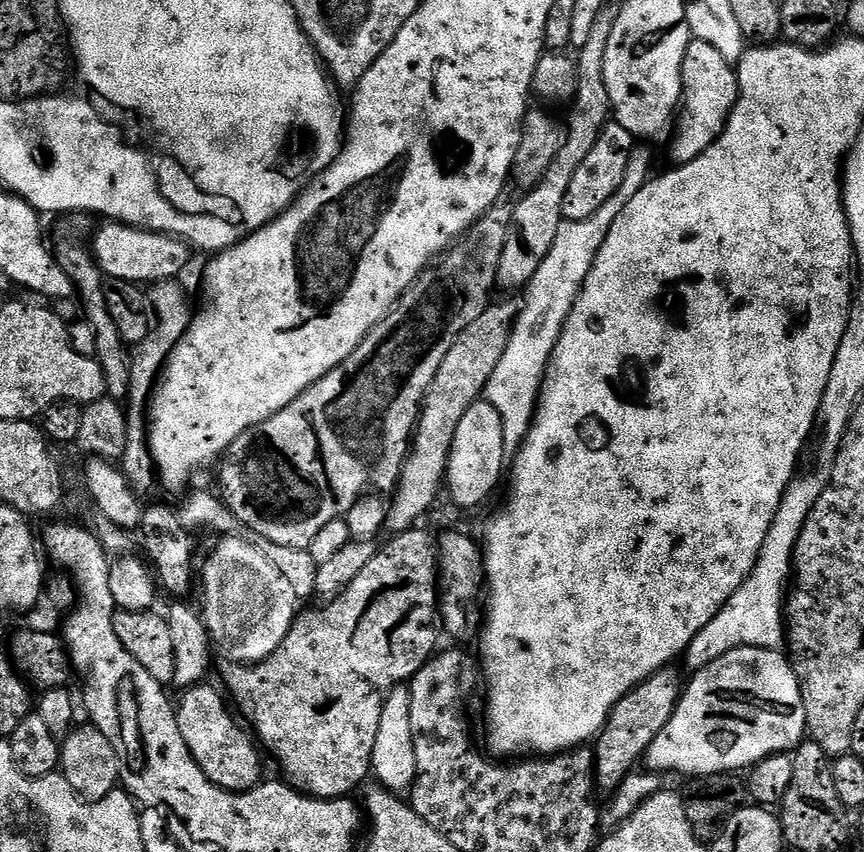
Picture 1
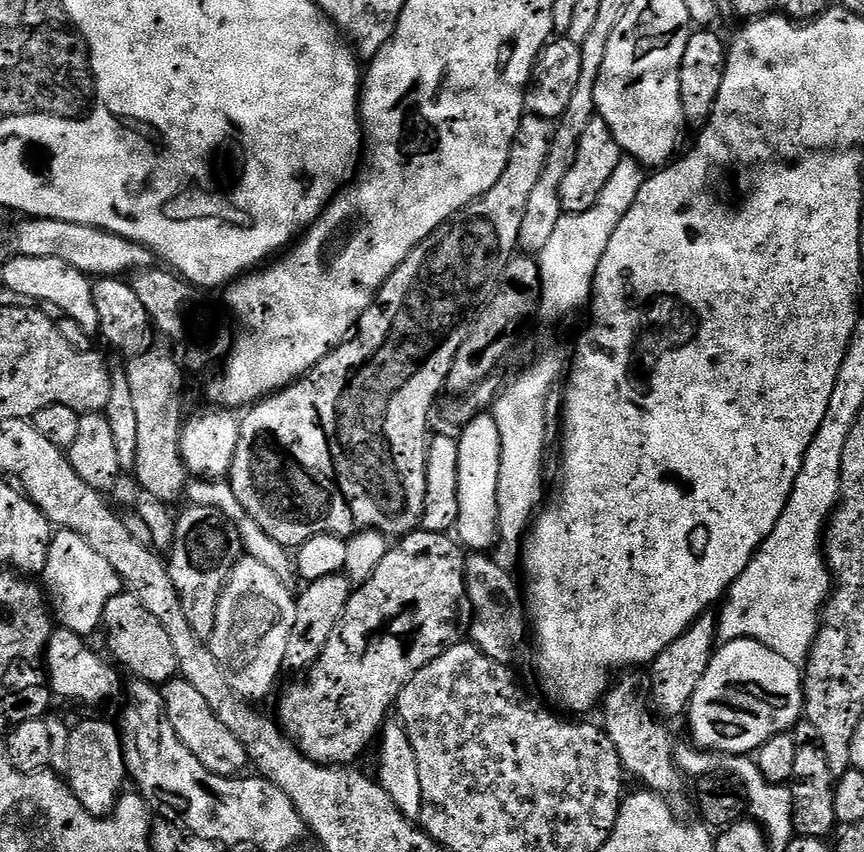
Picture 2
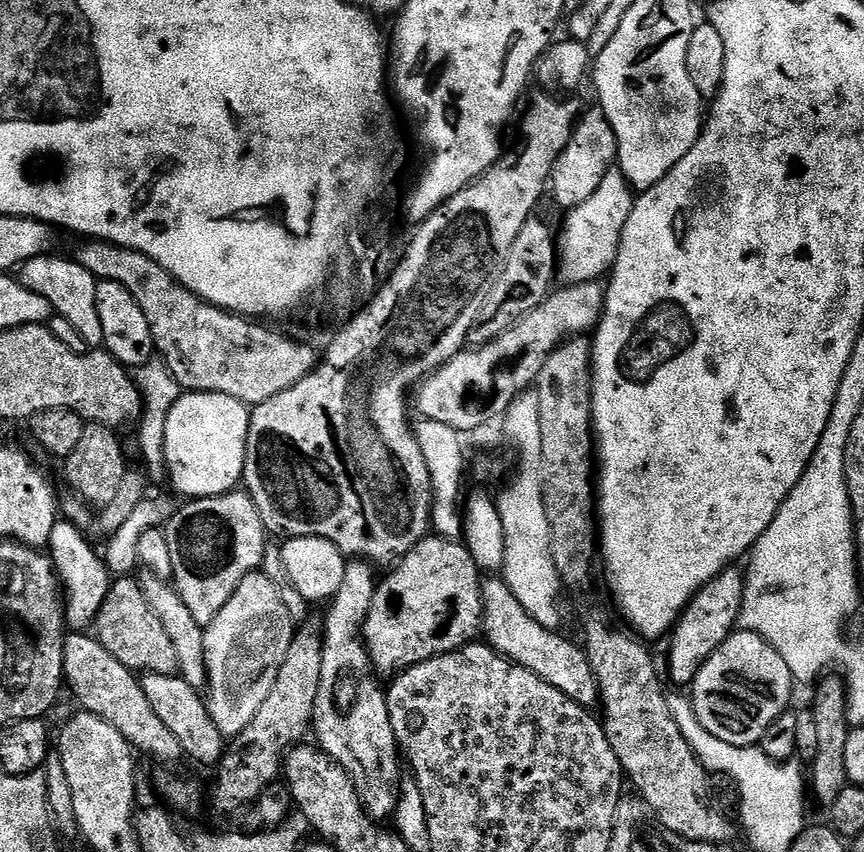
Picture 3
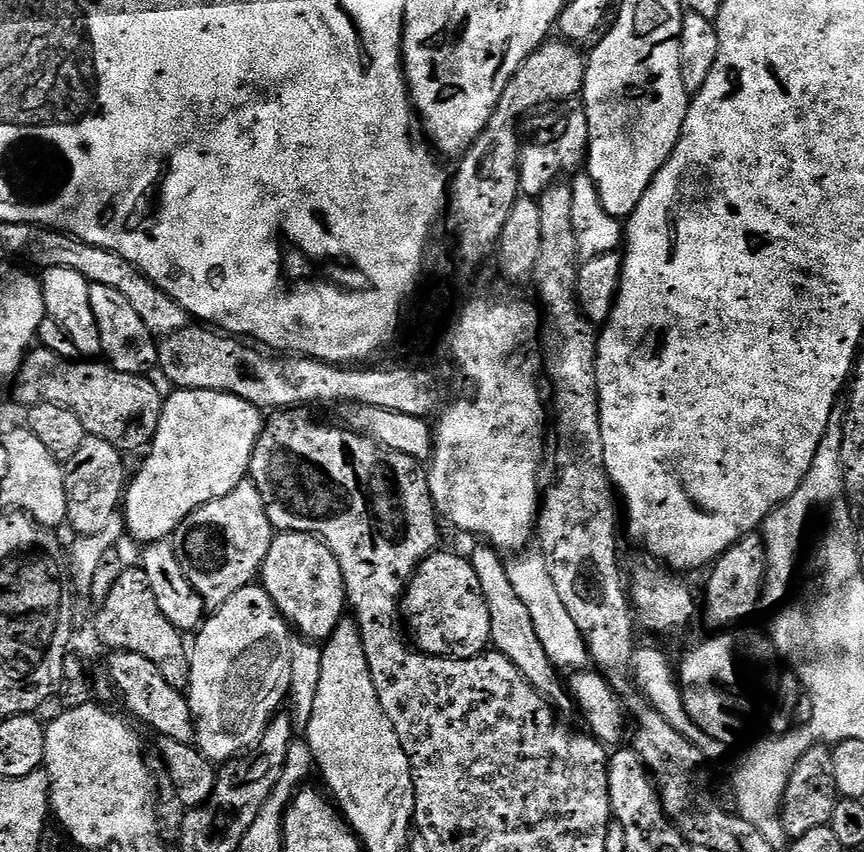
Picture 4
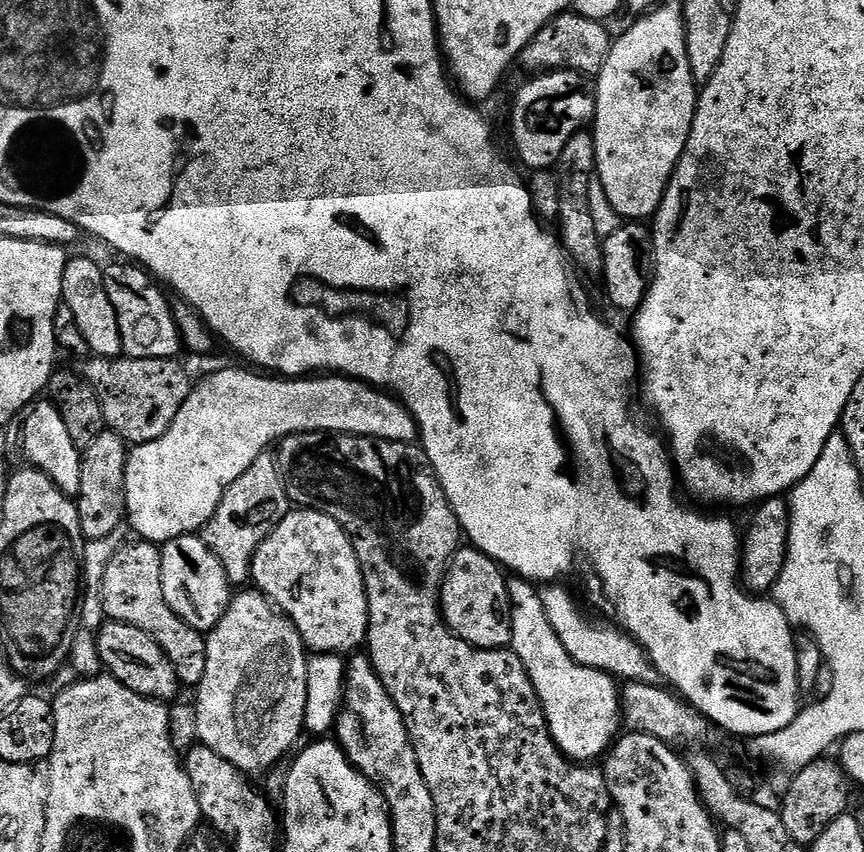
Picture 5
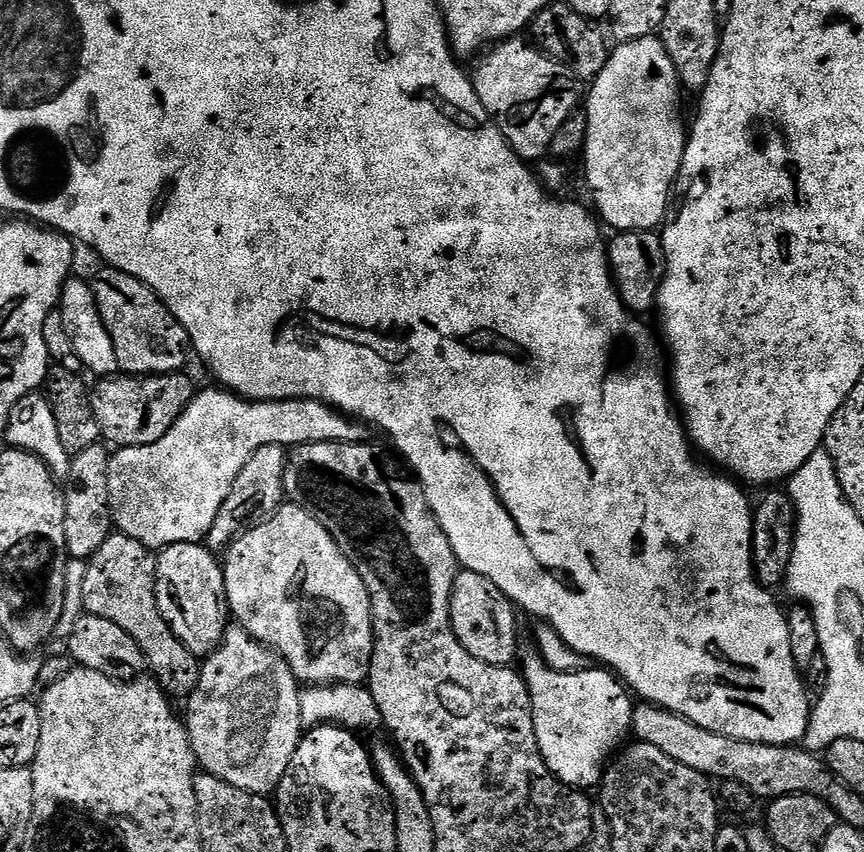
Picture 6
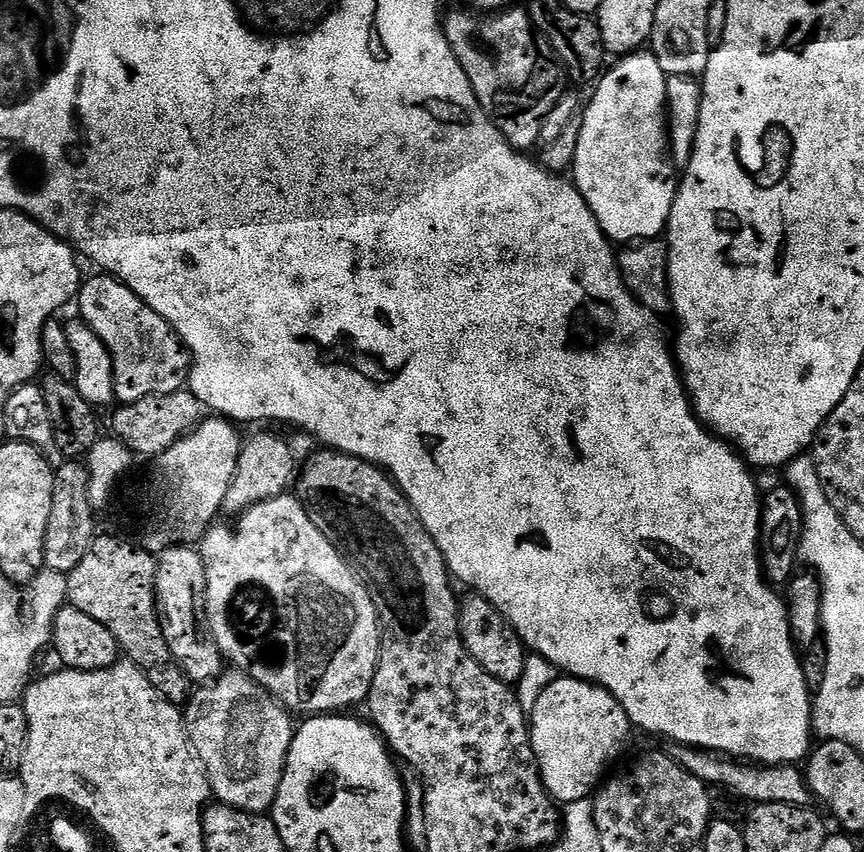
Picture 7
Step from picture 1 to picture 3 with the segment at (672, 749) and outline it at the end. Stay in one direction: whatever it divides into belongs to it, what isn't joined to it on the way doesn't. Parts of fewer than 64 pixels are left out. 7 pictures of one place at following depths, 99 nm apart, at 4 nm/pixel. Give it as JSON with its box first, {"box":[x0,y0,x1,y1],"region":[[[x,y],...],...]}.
{"box":[690,630,794,747],"region":[[[737,630],[732,637],[714,655],[700,667],[700,672],[690,685],[690,699],[694,710],[697,712],[698,722],[706,728],[714,738],[722,742],[730,742],[734,746],[746,747],[759,745],[762,734],[777,720],[783,712],[789,711],[792,700],[792,687],[794,681],[790,674],[790,666],[758,634]]]}

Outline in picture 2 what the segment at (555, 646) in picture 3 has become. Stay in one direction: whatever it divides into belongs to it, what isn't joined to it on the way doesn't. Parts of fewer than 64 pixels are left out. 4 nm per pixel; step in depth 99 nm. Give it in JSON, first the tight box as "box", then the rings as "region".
{"box":[465,552,530,665],"region":[[[486,552],[471,553],[465,559],[467,594],[473,611],[469,628],[469,641],[480,648],[487,657],[511,665],[530,634],[526,604],[513,580],[513,573],[501,568]]]}

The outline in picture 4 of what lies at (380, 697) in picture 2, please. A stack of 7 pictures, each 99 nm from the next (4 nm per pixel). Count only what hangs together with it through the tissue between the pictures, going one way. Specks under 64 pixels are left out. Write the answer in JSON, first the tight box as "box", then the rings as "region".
{"box":[402,550,489,658],"region":[[[437,550],[425,557],[404,590],[402,620],[405,625],[408,623],[407,631],[419,651],[449,658],[467,653],[468,643],[476,632],[489,631],[486,598],[469,557],[460,556],[455,550]]]}

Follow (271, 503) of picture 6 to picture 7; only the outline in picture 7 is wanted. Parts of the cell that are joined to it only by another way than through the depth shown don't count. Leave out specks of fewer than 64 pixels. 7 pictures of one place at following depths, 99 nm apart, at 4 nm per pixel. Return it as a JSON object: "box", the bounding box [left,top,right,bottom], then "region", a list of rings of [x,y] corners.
{"box":[222,432,298,518],"region":[[[264,432],[261,436],[252,436],[247,440],[248,437],[243,441],[230,490],[226,490],[222,512],[228,518],[235,518],[247,508],[266,502],[270,498],[285,495],[291,489],[288,488],[291,484],[293,487],[298,476],[296,456],[282,437],[275,436],[272,432]]]}

